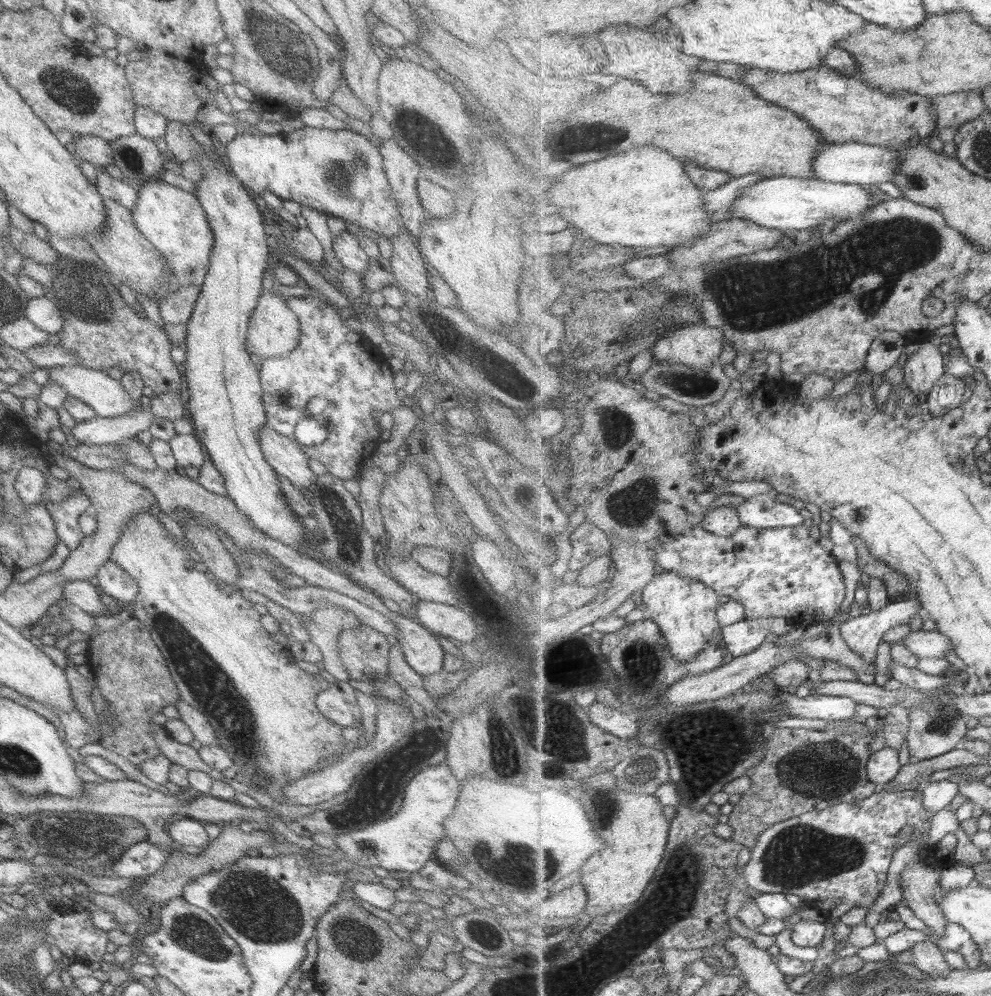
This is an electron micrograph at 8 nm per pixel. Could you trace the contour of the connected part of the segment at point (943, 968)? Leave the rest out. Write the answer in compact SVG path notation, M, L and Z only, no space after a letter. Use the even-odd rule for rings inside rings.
M926 940L911 947L910 952L914 966L928 976L951 975L953 968L945 961L945 954L937 944Z

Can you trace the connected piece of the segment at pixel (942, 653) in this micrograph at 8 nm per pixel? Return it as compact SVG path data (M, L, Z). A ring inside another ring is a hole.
M937 630L912 631L903 644L917 658L945 658L954 650L953 641Z

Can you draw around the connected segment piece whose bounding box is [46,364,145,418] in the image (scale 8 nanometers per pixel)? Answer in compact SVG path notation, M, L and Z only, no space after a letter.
M79 364L77 366L53 366L46 369L48 370L49 381L60 386L67 396L72 396L89 406L101 418L123 416L145 405L145 401L132 401L125 390L123 390L123 387L118 383L118 380L112 379L104 371L91 370Z

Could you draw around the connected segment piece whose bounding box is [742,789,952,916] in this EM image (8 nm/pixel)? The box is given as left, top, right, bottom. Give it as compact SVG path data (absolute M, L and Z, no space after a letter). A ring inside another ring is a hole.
M911 789L876 792L861 802L840 802L835 806L777 823L760 834L760 840L744 867L742 878L750 888L758 892L795 894L801 899L823 900L823 902L833 898L833 904L839 906L838 916L843 916L853 908L871 910L871 906L877 902L877 898L887 886L889 866L893 854L900 847L897 836L903 826L912 826L911 839L918 840L918 852L914 860L923 861L932 868L952 866L951 862L947 862L937 854L938 843L934 845L929 842L930 814L923 808L920 789Z

